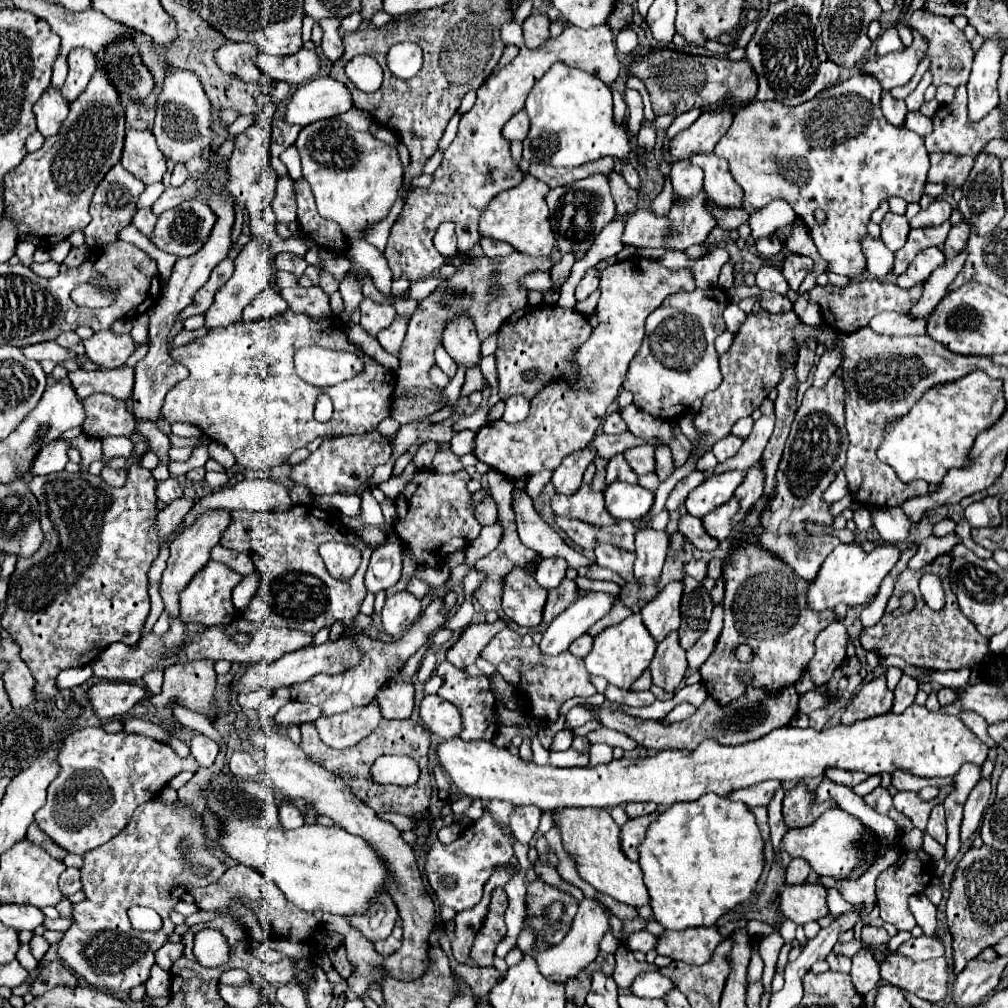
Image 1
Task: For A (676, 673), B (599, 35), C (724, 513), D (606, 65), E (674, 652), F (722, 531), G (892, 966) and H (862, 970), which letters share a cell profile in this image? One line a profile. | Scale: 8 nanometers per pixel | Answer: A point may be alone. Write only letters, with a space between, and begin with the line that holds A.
A E
B D
C F
G
H

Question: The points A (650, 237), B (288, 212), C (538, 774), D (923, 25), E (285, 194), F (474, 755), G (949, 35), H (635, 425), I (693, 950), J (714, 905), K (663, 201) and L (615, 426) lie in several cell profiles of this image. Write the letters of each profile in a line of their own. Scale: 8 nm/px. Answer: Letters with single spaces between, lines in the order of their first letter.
A
B E
C F
D G
H
I
J
K
L

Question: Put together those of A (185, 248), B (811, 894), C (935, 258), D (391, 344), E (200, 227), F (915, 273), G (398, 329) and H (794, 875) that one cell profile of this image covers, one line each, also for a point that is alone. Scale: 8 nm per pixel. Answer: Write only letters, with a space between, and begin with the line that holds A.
A E
B
C F
D G
H

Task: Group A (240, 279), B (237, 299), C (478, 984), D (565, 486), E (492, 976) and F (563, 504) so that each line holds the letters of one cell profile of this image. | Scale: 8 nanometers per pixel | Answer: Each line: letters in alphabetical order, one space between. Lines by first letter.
A B
C E
D
F

